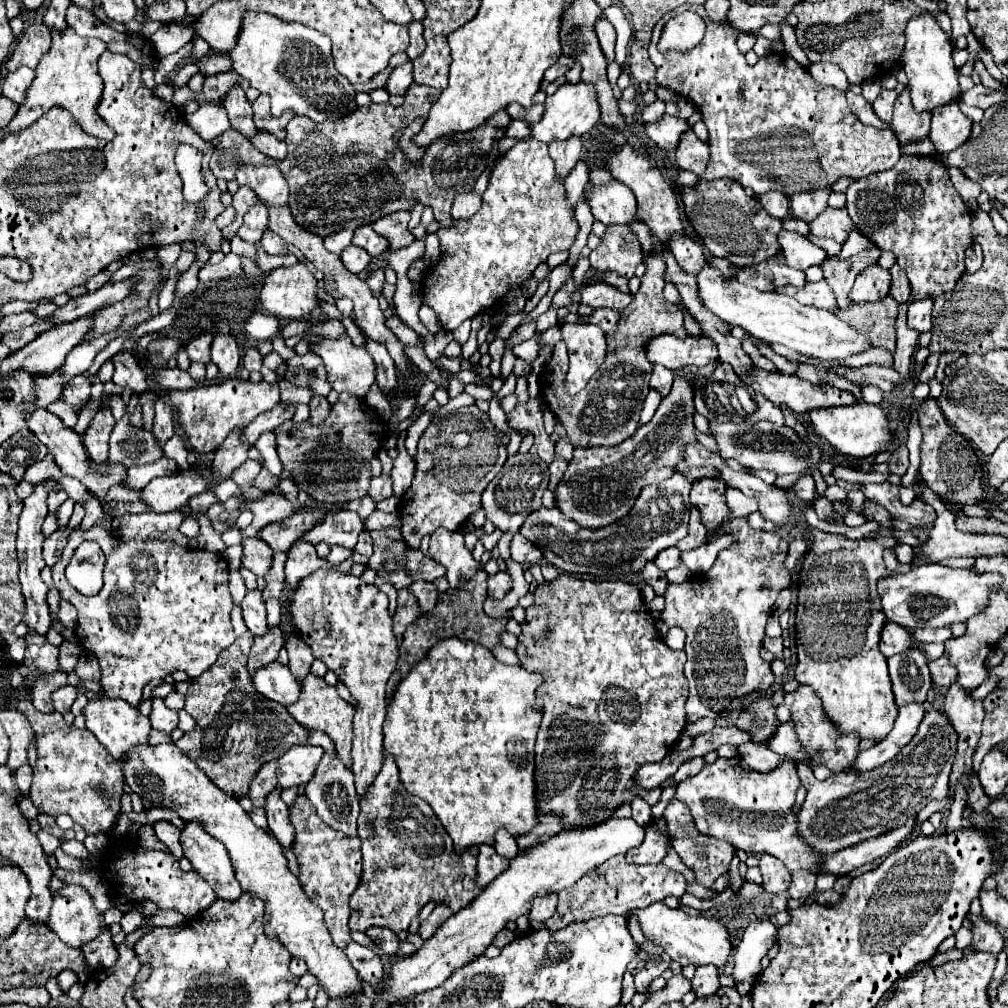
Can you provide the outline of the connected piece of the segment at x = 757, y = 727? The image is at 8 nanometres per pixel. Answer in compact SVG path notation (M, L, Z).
M761 698L743 710L743 714L737 720L737 726L751 732L753 742L763 744L763 740L769 738L779 724L775 718L775 708L769 704L767 698Z

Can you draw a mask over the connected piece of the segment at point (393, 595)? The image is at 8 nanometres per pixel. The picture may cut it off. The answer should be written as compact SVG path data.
M379 580L379 582L375 582L385 594L387 594L387 598L389 598L389 614L395 614L395 600L397 600L397 590L387 582L387 580Z

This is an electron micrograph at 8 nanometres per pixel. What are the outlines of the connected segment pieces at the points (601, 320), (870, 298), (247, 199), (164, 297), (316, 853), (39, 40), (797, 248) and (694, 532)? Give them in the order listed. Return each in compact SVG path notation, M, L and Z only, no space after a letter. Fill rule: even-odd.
M597 308L593 310L593 314L589 316L589 323L603 328L605 332L609 332L617 322L619 322L621 314L617 314L617 310L609 310L609 308Z
M873 264L861 270L861 274L857 274L849 298L851 302L877 302L887 296L889 286L891 286L889 270L883 270L879 264Z
M239 188L237 194L233 196L233 208L237 210L235 220L233 220L233 224L229 224L227 228L223 228L221 232L223 232L223 234L229 234L229 232L233 234L233 232L239 228L239 224L243 222L243 214L245 214L255 202L259 202L259 198L255 196L253 190L249 190L249 188Z
M175 264L170 269L170 281L166 281L163 289L161 290L158 298L159 313L169 309L174 300L174 291L176 284L179 280Z
M305 794L297 796L293 806L289 808L289 820L295 828L295 840L293 840L293 852L297 856L299 864L299 882L307 894L307 898L317 904L325 914L325 926L329 928L329 934L333 938L333 944L341 950L345 950L347 958L351 960L353 968L359 972L359 976L371 984L373 988L379 988L381 982L385 982L385 968L375 954L375 950L359 946L351 938L349 930L349 898L355 892L359 878L361 878L361 842L359 838L347 838L345 834L335 832L329 828L313 810L313 804Z
M35 20L31 26L25 28L25 32L19 36L17 40L17 46L13 50L13 54L9 56L5 68L9 72L17 70L19 66L29 66L29 68L35 68L39 58L49 50L51 46L51 34L49 34L49 28L41 22L41 20Z
M791 230L779 232L779 244L783 250L783 256L787 258L787 264L797 270L807 270L813 264L821 264L827 258L827 252L819 246L815 246L807 236Z
M691 508L691 520L689 520L689 534L687 538L683 538L677 548L679 550L693 550L699 544L703 544L705 538L705 526L701 526L701 514L697 514L697 508Z

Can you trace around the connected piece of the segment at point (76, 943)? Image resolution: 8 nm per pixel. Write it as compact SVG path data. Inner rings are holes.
M75 884L53 892L47 924L71 948L81 948L105 928L103 914L95 910L87 890ZM57 894L65 898L55 898Z

